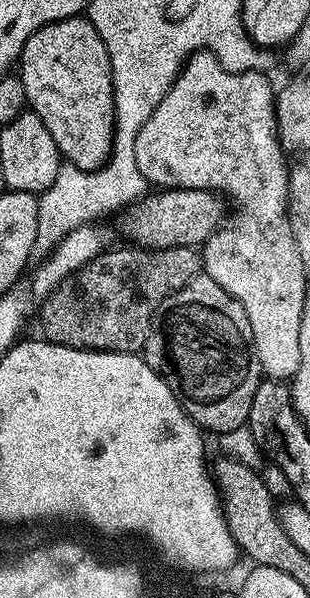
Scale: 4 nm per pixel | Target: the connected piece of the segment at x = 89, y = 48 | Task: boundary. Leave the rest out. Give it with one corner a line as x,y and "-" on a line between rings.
89,18
61,19
32,33
22,50
21,67
20,78
29,110
35,111
48,133
52,133
58,154
77,167
101,167
114,146
114,86
108,49
104,49
104,41
100,41
100,33
96,33

